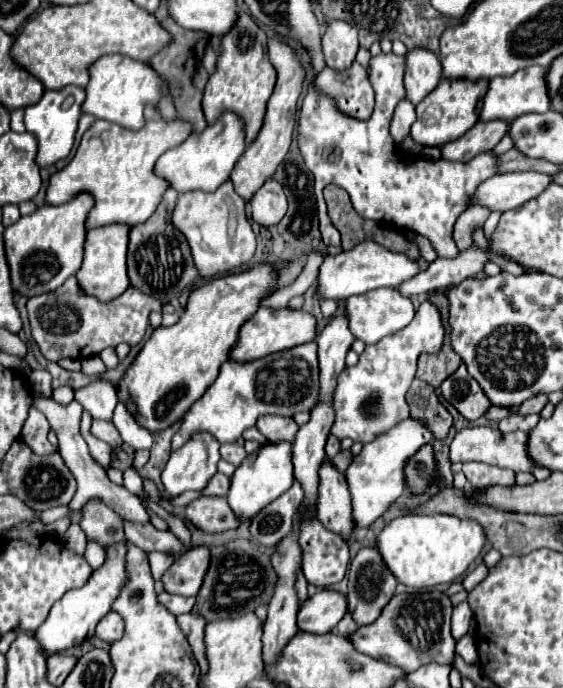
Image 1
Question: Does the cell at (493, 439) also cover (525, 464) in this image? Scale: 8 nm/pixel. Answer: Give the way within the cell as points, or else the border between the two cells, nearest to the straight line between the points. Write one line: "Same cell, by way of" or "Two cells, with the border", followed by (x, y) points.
Same cell, by way of (503, 457)

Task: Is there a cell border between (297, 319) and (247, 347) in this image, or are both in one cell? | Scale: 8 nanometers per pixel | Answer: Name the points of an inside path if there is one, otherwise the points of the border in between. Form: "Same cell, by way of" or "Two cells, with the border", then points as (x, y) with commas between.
Same cell, by way of (272, 346)

